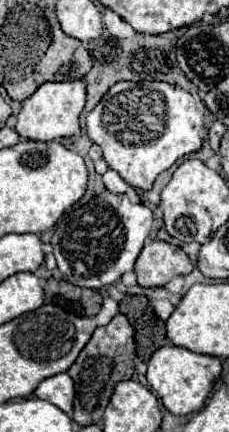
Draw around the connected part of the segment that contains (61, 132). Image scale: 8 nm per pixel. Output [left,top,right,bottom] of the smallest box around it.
[16,79,86,141]

